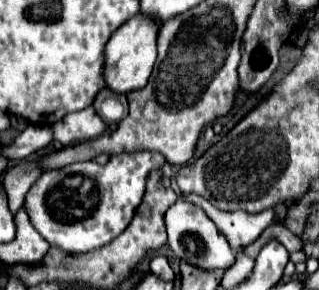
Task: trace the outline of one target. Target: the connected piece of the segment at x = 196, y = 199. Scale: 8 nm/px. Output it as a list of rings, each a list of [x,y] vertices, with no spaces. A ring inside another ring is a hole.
[[[182,193],[182,199],[202,207],[208,213],[208,217],[226,235],[226,239],[234,247],[234,251],[242,245],[254,243],[260,237],[260,233],[274,221],[272,209],[262,211],[258,215],[252,215],[252,213],[246,213],[246,211],[220,211],[208,199],[194,195],[194,193]]]

